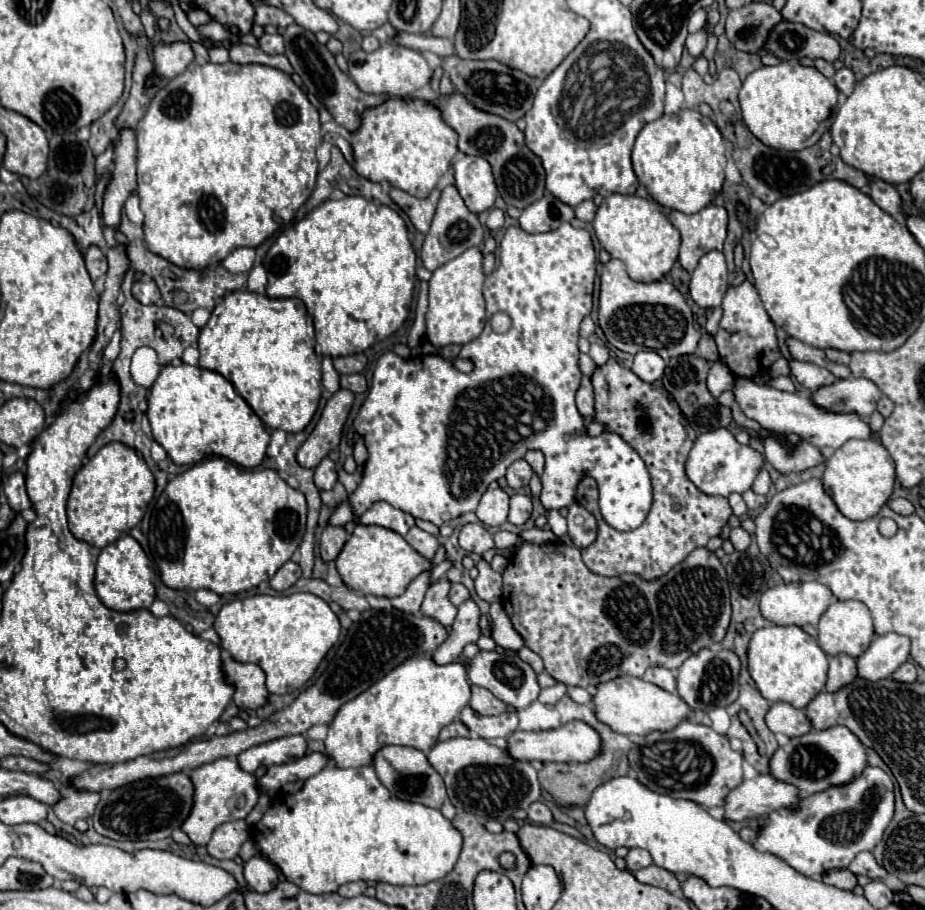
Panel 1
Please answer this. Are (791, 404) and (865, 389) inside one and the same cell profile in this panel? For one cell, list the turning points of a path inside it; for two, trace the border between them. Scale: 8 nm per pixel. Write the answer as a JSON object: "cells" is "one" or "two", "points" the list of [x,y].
{"cells":"two","points":[[808,395],[815,406],[827,412],[835,414],[855,413],[862,419],[867,420]]}

